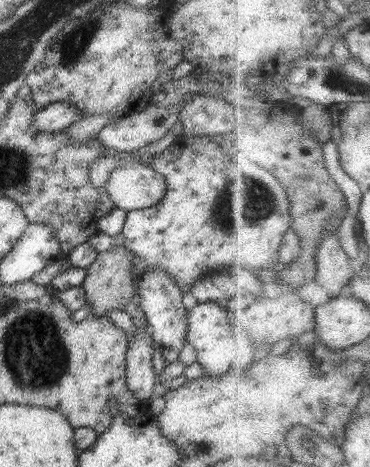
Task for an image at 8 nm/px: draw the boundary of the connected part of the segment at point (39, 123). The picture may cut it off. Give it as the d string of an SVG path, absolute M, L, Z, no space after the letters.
M54 102L35 112L33 126L40 132L60 132L80 117L86 116L67 102Z

